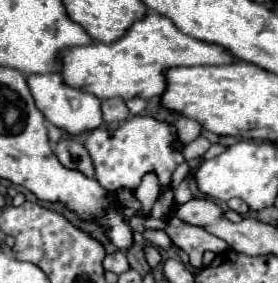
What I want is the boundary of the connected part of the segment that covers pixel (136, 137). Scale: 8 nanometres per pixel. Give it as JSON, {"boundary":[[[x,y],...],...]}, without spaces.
{"boundary":[[[136,115],[130,117],[122,127],[100,127],[88,133],[86,149],[96,167],[94,177],[104,189],[112,193],[120,187],[136,189],[148,171],[154,171],[160,179],[160,185],[168,187],[172,171],[178,167],[178,163],[184,161],[182,153],[178,153],[172,145],[174,139],[176,139],[174,125],[156,121],[152,117]]]}

